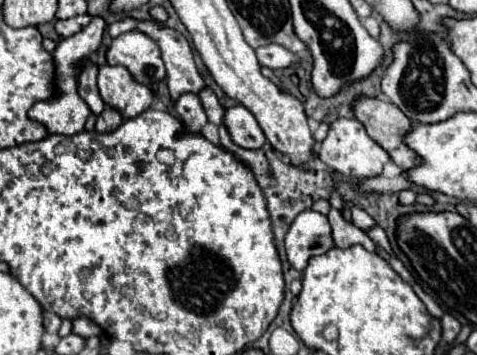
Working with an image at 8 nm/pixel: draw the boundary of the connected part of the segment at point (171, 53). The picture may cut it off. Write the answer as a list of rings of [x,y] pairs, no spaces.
[[[125,17],[125,19],[115,21],[115,23],[109,25],[111,37],[123,35],[123,33],[127,33],[127,31],[141,31],[141,33],[149,35],[149,37],[161,47],[161,57],[163,57],[165,67],[167,67],[167,85],[169,85],[169,91],[171,91],[171,99],[173,99],[173,101],[175,101],[179,95],[183,95],[183,93],[189,93],[189,91],[191,91],[191,93],[199,93],[199,91],[205,87],[205,83],[203,83],[203,79],[201,79],[201,75],[199,75],[199,71],[197,71],[197,67],[195,67],[191,47],[189,47],[187,39],[185,39],[179,31],[169,29],[169,27],[163,27],[163,25],[159,25],[159,23],[151,21],[151,19],[149,19],[149,21],[139,21],[139,19],[133,19],[133,17]]]

